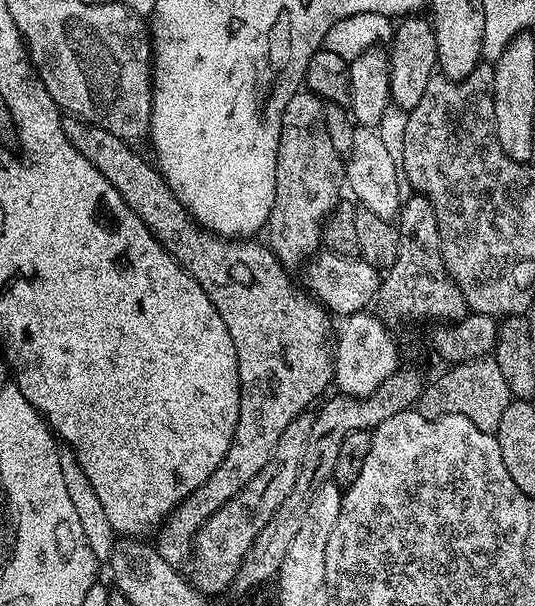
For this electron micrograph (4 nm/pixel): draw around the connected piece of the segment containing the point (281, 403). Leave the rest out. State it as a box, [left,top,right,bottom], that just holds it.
[65,119,335,567]

